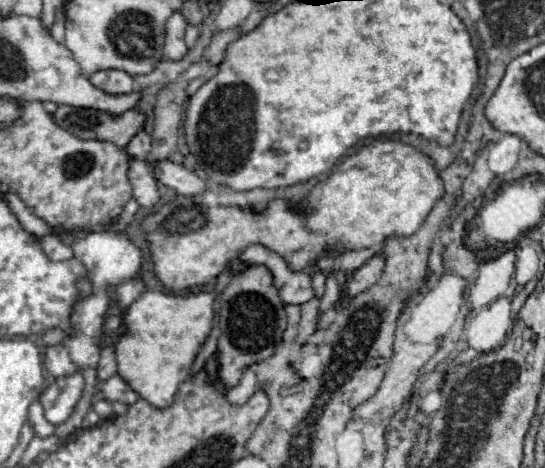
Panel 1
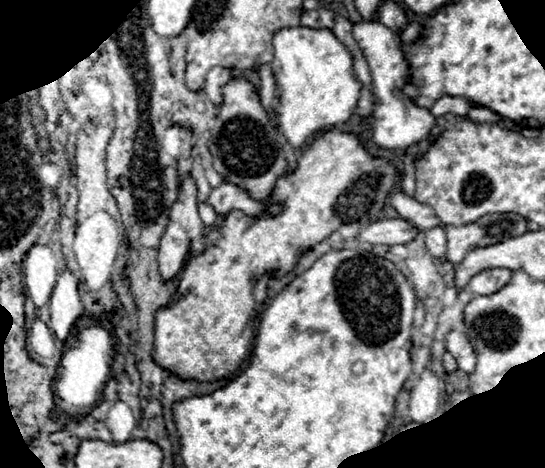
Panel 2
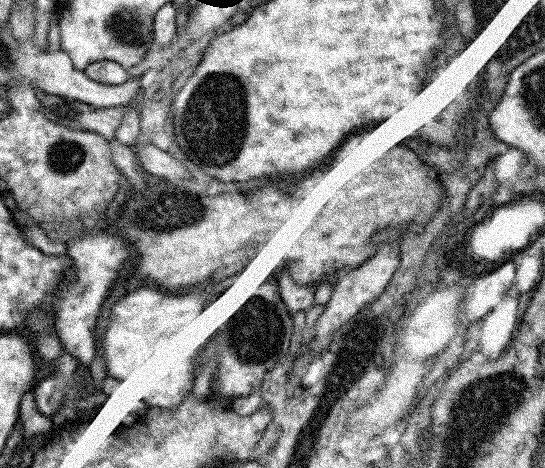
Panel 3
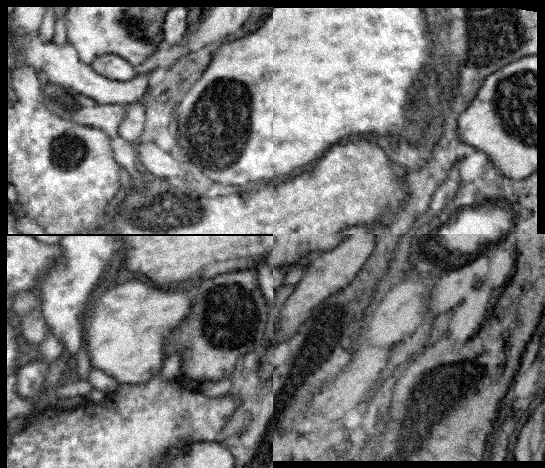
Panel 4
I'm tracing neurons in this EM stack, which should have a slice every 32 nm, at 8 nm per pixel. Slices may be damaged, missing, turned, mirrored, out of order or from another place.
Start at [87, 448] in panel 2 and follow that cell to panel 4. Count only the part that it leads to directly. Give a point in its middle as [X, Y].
[523, 113]

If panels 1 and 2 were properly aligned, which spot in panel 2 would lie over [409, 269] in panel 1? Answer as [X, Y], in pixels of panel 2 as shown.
[138, 276]

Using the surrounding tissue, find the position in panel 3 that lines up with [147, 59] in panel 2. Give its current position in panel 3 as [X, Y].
[293, 455]

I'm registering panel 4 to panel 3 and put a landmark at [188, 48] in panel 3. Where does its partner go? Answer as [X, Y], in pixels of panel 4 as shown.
[198, 51]

